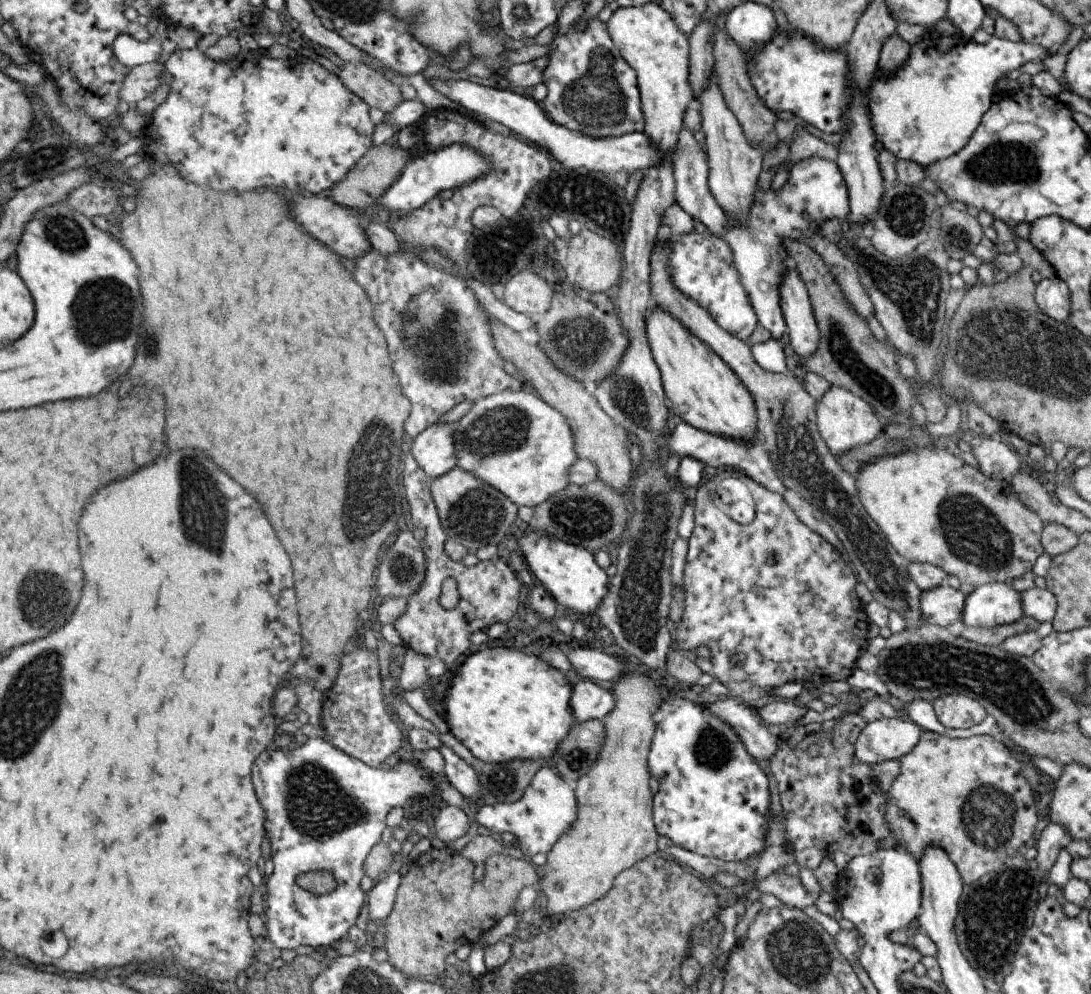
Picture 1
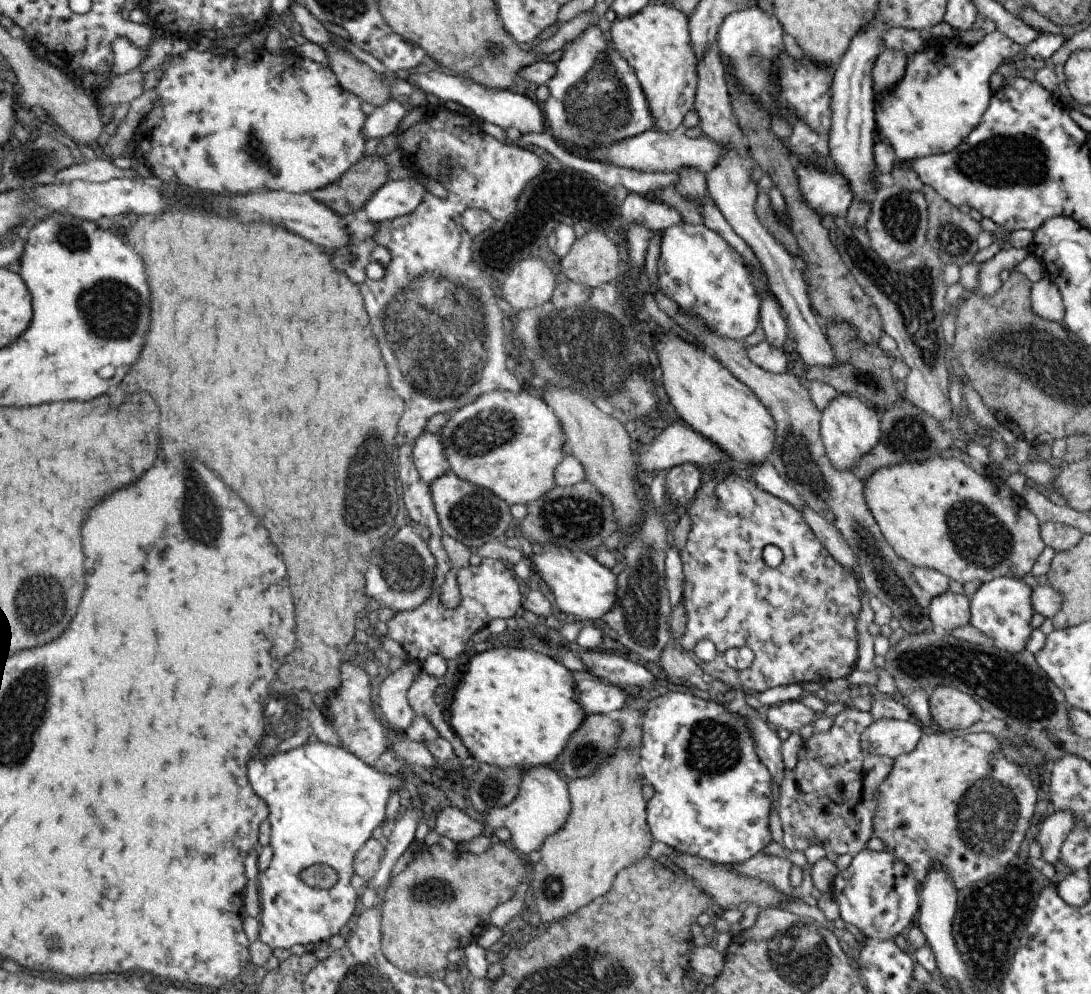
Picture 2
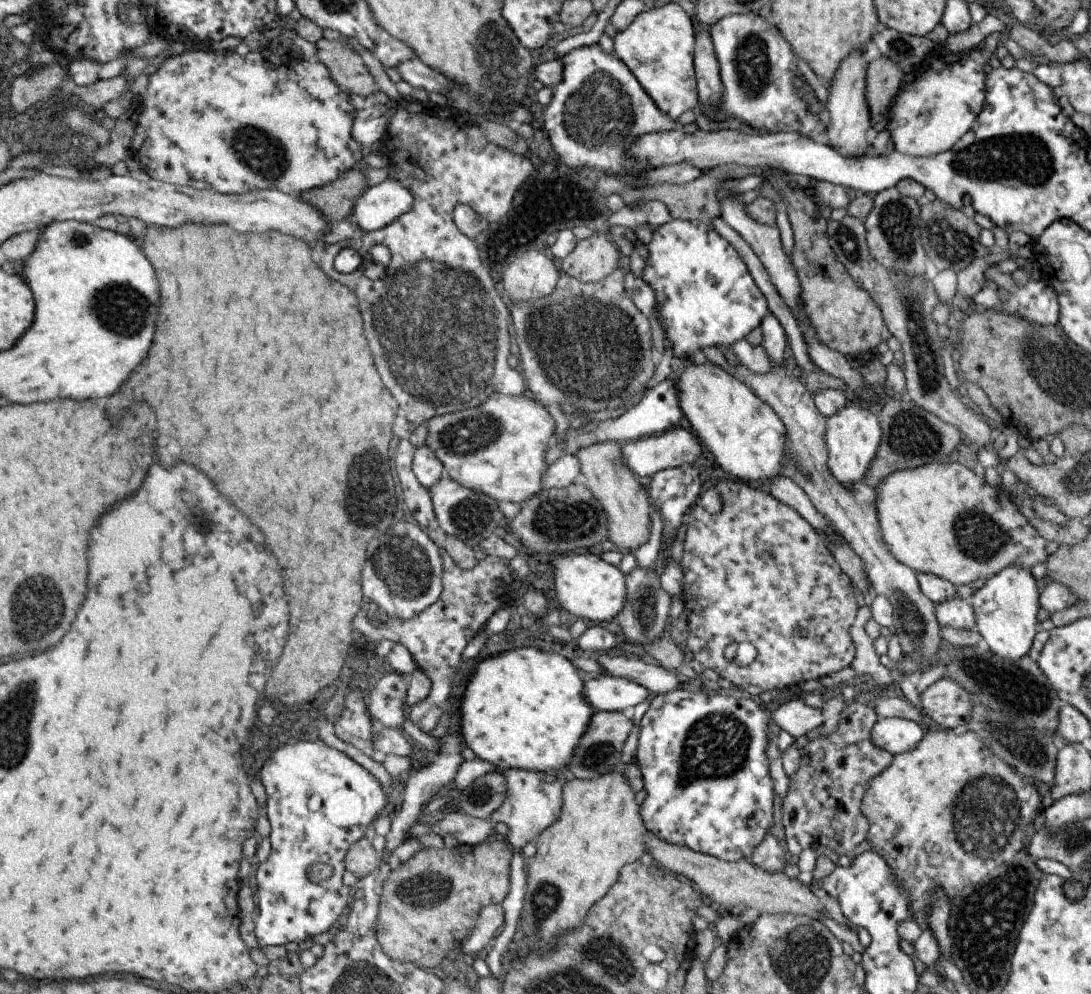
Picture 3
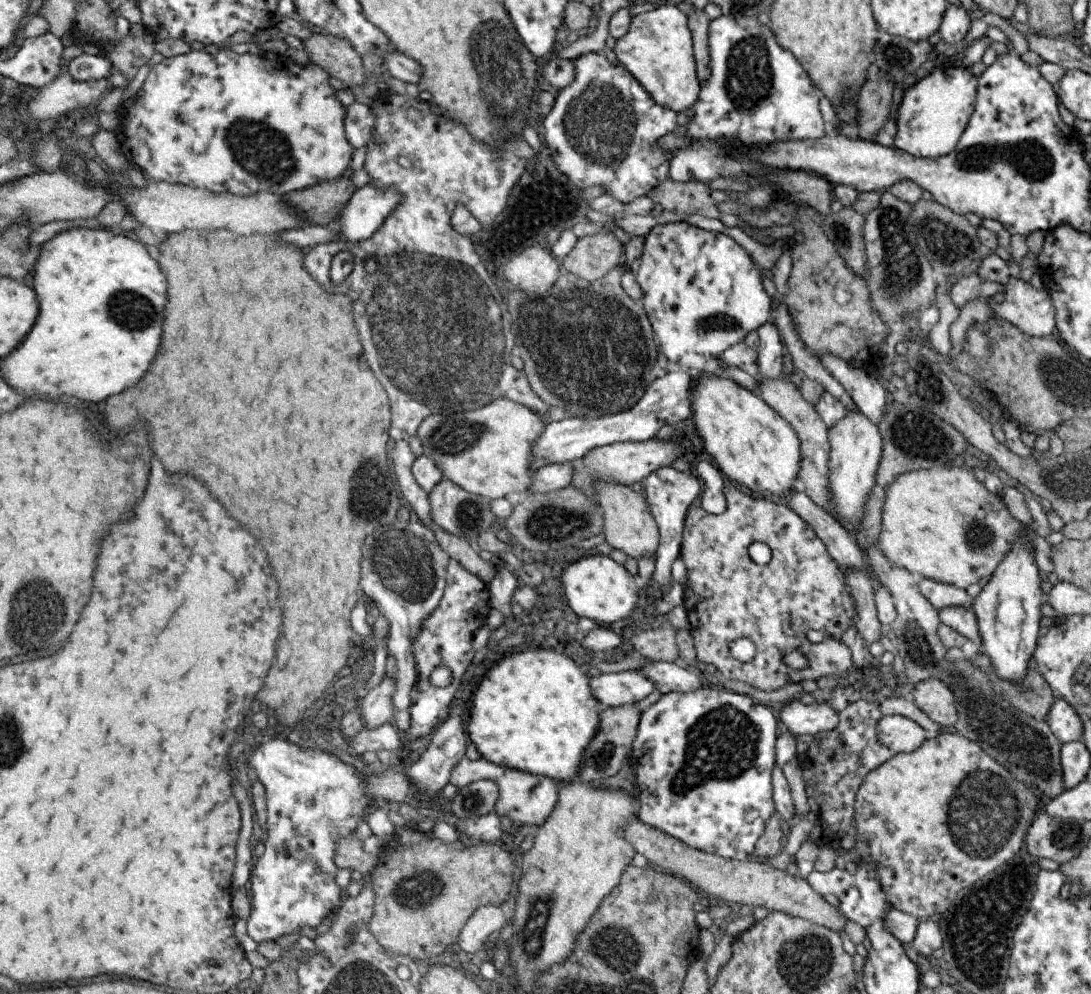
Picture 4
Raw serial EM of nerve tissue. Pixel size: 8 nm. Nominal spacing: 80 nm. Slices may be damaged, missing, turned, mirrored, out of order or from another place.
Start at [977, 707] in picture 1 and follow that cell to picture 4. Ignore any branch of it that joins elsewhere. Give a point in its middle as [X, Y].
[934, 699]

